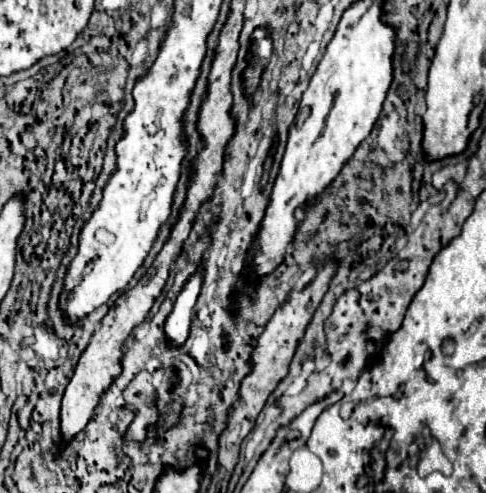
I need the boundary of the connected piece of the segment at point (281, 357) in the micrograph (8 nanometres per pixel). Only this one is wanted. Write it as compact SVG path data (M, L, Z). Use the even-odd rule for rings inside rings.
M327 264L323 266L315 280L305 286L301 292L293 292L291 296L291 302L287 302L281 310L277 310L273 314L273 318L267 322L265 326L265 332L259 336L257 340L257 346L253 348L253 354L251 354L251 372L241 380L241 390L239 390L239 400L233 404L231 412L229 412L229 428L221 432L219 436L219 462L217 462L217 472L231 472L237 458L239 458L239 446L241 446L241 440L243 436L247 436L255 424L255 418L257 414L263 410L265 402L267 402L267 396L275 390L275 386L279 384L279 380L283 380L289 372L289 362L295 354L295 348L305 332L305 326L309 324L313 312L317 310L323 294L327 292L329 288L329 282L331 282L331 276L335 274L335 264Z

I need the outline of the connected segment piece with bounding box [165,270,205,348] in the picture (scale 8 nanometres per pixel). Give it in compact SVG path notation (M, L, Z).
M197 270L189 280L183 284L171 314L165 320L165 342L169 348L181 348L189 338L189 330L195 318L195 304L201 294L205 272Z

